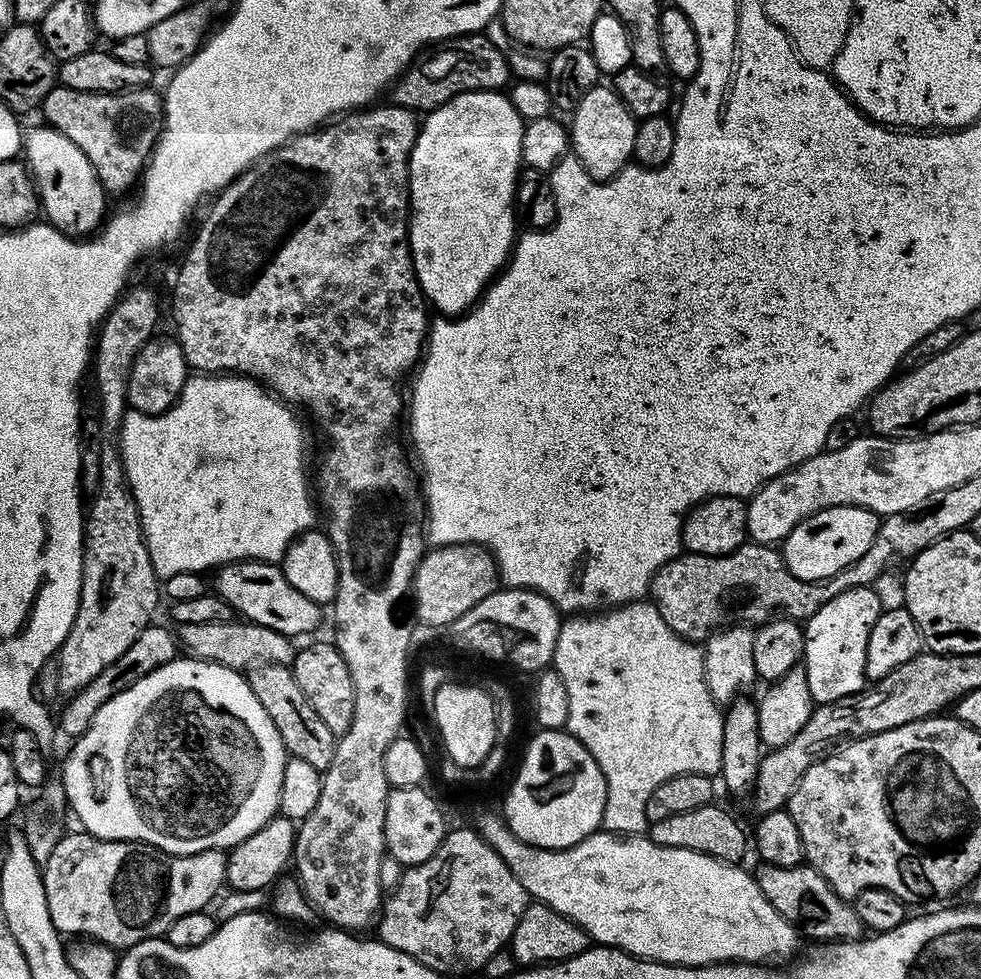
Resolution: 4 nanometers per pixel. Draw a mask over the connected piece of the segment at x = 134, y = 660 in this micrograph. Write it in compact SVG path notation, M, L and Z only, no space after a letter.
M149 626L144 629L144 632L137 636L137 640L133 642L128 650L116 662L114 662L104 672L98 674L80 692L73 695L68 705L64 708L64 713L58 716L58 728L61 733L64 732L69 738L75 738L82 735L85 730L92 724L94 714L99 708L111 698L115 692L121 692L130 687L134 682L138 682L140 678L146 674L150 674L154 670L158 670L162 665L169 664L172 660L177 659L178 652L177 637L172 637L172 632L168 628L156 628Z

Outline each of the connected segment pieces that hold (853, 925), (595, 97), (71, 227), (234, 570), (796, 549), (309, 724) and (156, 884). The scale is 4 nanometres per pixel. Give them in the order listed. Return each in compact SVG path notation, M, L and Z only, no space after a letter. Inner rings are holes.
M761 863L760 869L755 869L756 885L758 890L786 918L796 925L801 933L804 932L812 942L843 942L845 940L858 940L865 935L866 929L862 918L858 918L855 907L849 901L841 898L807 863L798 866L778 866L777 864Z
M597 82L589 92L579 97L575 104L576 113L572 116L572 124L570 123L571 151L575 159L579 160L580 165L591 174L594 180L611 180L633 159L638 121L632 111L622 102L616 89L604 82Z
M46 126L43 127L36 128L31 133L29 131L24 138L24 156L27 156L24 160L29 175L33 179L33 185L37 189L41 211L48 215L47 223L64 233L65 236L76 238L84 234L80 232L92 232L104 220L106 197L108 197L107 191L94 166L82 150L78 148L77 144L59 132L52 131Z
M259 560L233 562L223 565L216 574L215 595L224 599L233 613L240 615L241 612L245 621L266 626L289 638L304 636L320 624L321 605L306 598L306 594L298 594L298 590L284 577L283 567L275 563Z
M838 506L817 512L797 526L782 542L784 564L803 580L827 582L851 569L870 551L882 524L875 512L854 506Z
M262 664L249 671L246 679L266 712L270 714L284 743L285 753L310 762L310 766L315 768L328 768L336 753L337 733L332 732L330 726L322 722L322 718L318 718L318 710L314 710L306 694L302 694L302 686L298 686L291 667L286 664Z
M83 830L75 831L62 836L49 861L42 866L50 918L69 937L82 936L78 938L108 945L113 950L127 950L143 940L155 940L163 937L182 914L205 911L221 895L220 887L223 889L228 879L228 852L219 848L195 852L193 856L175 856L151 844L103 840Z

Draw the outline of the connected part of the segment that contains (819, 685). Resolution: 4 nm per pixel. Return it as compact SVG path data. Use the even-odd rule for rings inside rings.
M857 586L830 598L830 602L808 617L802 628L802 667L816 704L829 704L865 688L868 643L881 613L880 596L872 586Z

